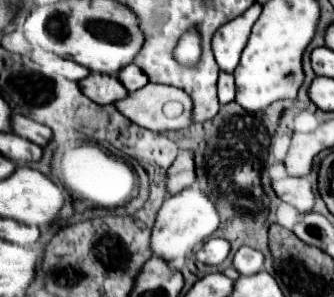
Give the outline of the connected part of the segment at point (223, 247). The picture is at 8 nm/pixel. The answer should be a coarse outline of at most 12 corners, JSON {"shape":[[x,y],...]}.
{"shape":[[210,237],[196,259],[220,265],[230,253],[226,239]]}

